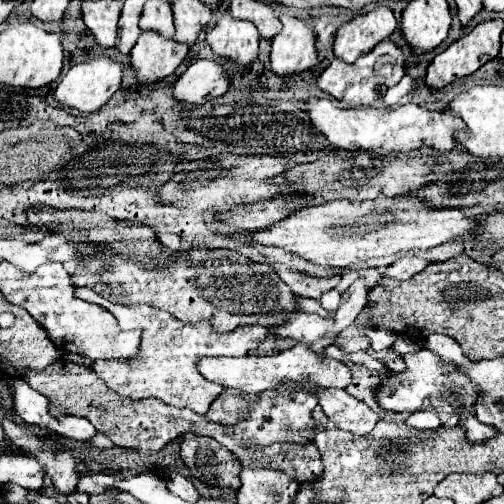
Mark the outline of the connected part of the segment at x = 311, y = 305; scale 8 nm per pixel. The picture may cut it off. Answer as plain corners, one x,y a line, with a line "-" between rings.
297,298
297,300
299,300
301,312
305,310
305,312
313,312
313,314
319,314
319,316
325,316
325,318
333,318
333,312
325,310
325,308
321,306
321,302
311,300
311,298

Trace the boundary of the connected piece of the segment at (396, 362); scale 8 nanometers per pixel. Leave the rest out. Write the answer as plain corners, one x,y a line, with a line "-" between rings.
387,354
387,356
383,358
383,364
385,364
391,372
403,372
403,370
405,370
405,362
403,362
403,358
401,358
399,354

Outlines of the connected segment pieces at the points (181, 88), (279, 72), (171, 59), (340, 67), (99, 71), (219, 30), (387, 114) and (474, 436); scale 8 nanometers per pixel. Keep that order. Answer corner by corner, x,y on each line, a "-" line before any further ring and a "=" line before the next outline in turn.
197,60
177,78
177,82
173,84
173,96
175,100
197,108
213,98
223,96
227,88
229,78
227,74
223,74
221,62
=
279,16
283,30
273,38
271,46
271,72
275,76
293,76
313,70
317,64
315,34
307,24
295,16
=
141,32
129,54
129,64
135,72
137,84
149,86
165,80
185,60
187,52
187,44
161,38
157,32
=
387,38
381,44
377,44
367,56
361,56
355,64
345,64
343,60
335,60
325,72
321,72
321,76
317,78
317,86
329,96
357,108
357,106
371,106
375,100
385,96
385,92
391,86
395,86
403,76
405,76
403,52
=
99,56
95,60
89,62
81,62
77,66
73,66
63,80
57,84
53,98
67,108
75,108
79,112
97,112
103,104
109,102
109,98
119,90
121,86
121,70
123,66
107,56
=
229,12
207,30
207,44
217,58
227,58
239,70
245,70
259,52
257,28
247,20
235,20
=
331,100
307,102
307,114
313,126
337,148
343,150
373,150
379,156
399,156
411,154
419,148
433,148
441,154
453,152
457,148
455,132
463,130
465,124
451,110
429,112
415,104
405,104
395,110
377,110
377,108
357,108
357,110
339,110
=
467,414
465,418
461,418
461,424
467,428
467,438
471,442
487,442
497,434
497,430
481,424
473,414

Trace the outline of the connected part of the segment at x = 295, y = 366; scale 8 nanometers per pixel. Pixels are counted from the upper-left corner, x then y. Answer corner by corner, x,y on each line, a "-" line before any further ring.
297,344
291,350
285,350
281,354
275,356
267,356
267,358
259,358
259,356
243,356
243,358
203,358
199,362
199,372
203,376
207,376
207,380
217,382
225,388
235,388
241,390
245,394
259,394
263,390
275,388
279,384
279,380
295,380
295,382
303,382
303,380
311,380
319,386
325,388
347,388
352,374
347,366
343,366
339,360
333,358
325,358
319,360
305,344

